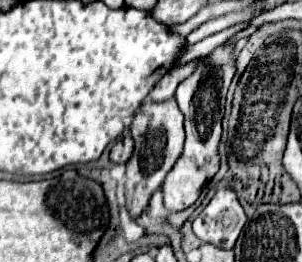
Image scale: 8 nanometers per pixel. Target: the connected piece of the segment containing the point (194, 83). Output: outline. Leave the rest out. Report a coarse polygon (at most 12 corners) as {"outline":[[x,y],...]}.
{"outline":[[217,46],[175,92],[185,148],[163,182],[165,208],[195,204],[219,170],[221,120],[237,70]]}

